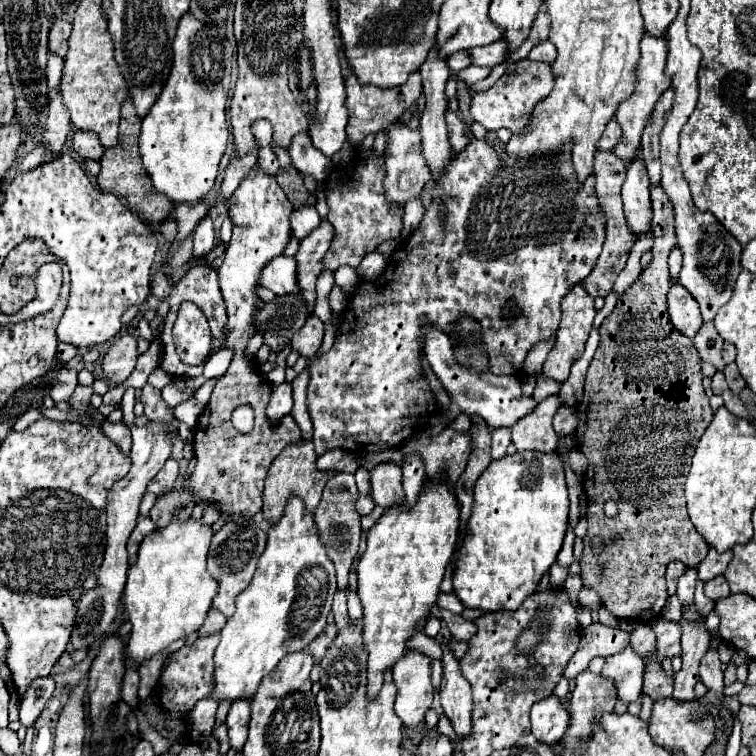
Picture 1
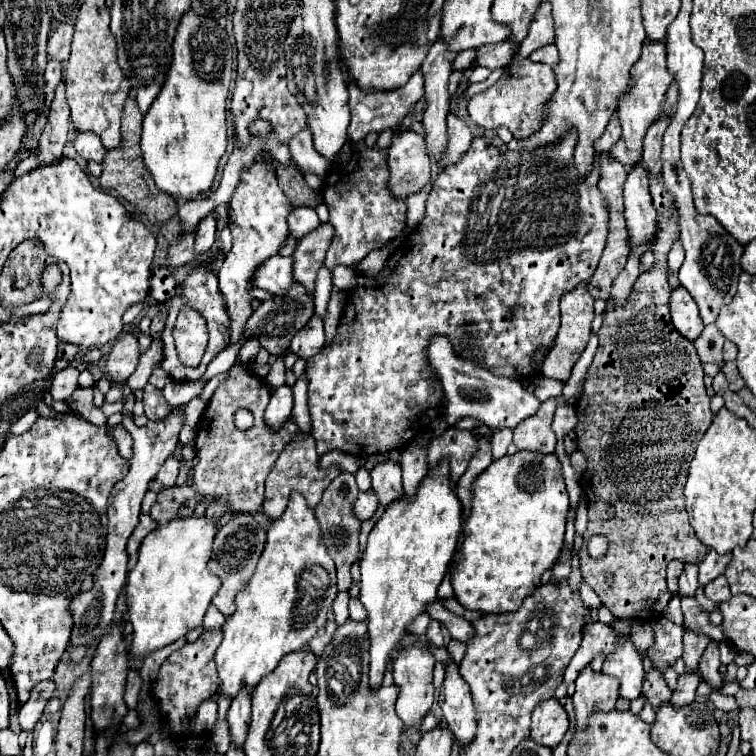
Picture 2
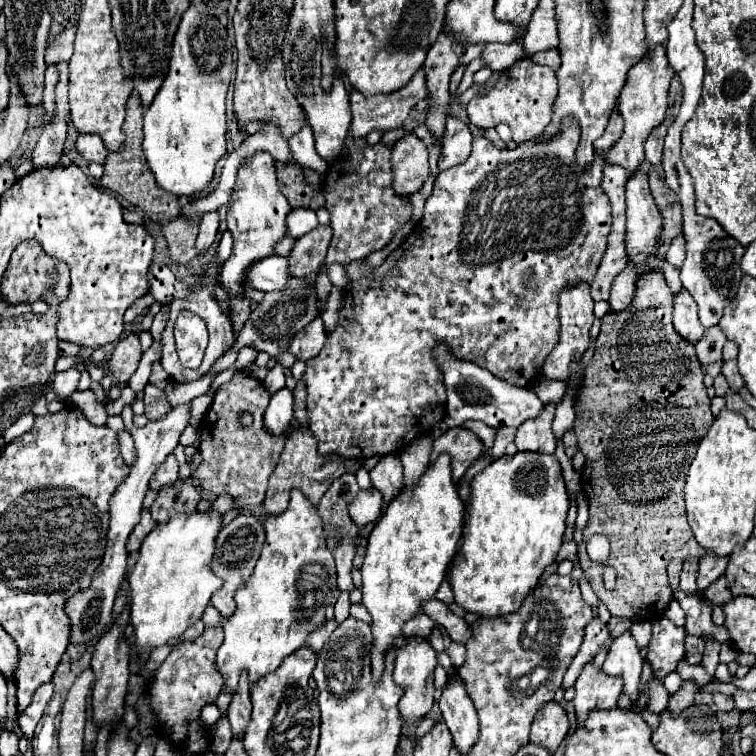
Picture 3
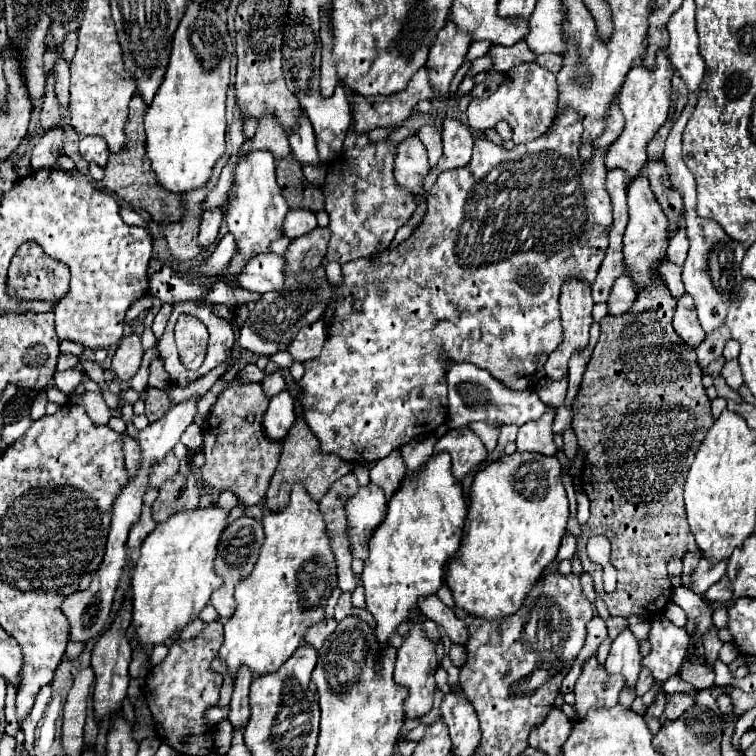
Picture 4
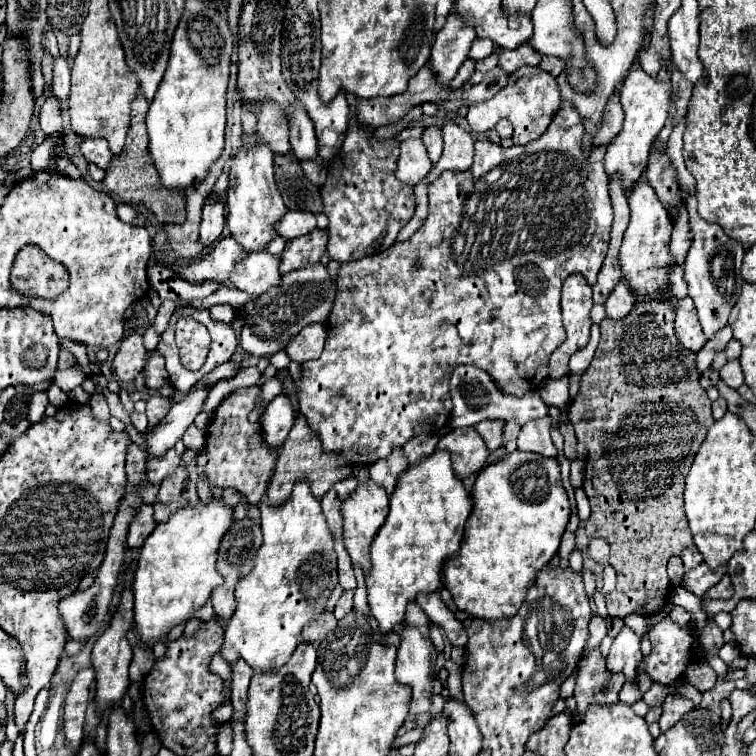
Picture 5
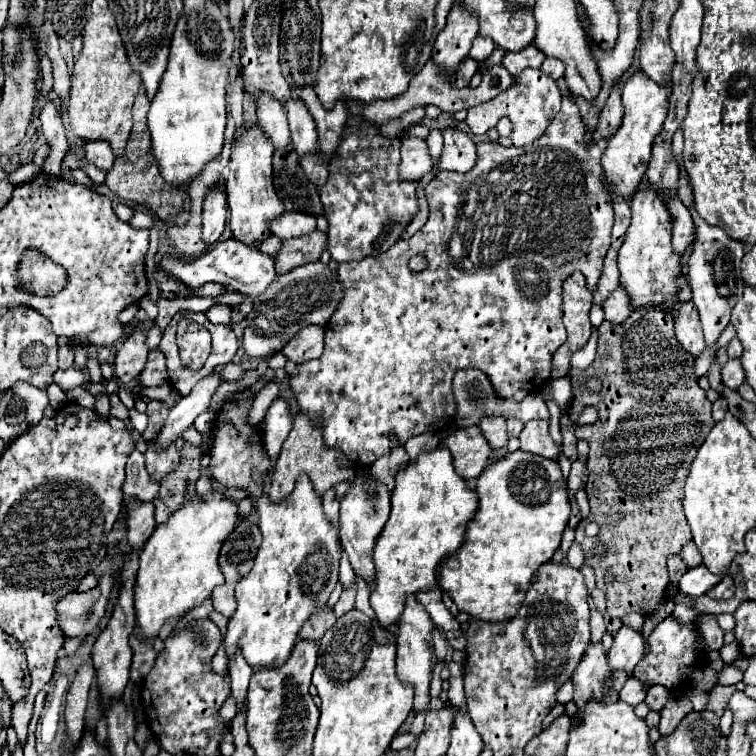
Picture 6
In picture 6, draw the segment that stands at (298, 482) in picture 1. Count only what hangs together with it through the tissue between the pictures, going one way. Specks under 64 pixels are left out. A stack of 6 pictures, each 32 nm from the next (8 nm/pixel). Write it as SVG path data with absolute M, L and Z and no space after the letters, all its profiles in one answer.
M298 412L294 416L292 422L292 430L286 438L286 442L282 444L282 452L276 460L276 468L274 474L270 478L270 490L268 490L268 498L272 502L282 502L284 498L290 496L290 492L294 490L294 482L298 480L300 474L308 474L314 486L314 492L318 496L324 494L324 490L332 488L334 484L342 482L342 480L350 480L354 476L354 464L344 458L344 454L340 454L340 450L328 450L324 446L322 434L320 434L320 424L314 424L308 420L306 414Z

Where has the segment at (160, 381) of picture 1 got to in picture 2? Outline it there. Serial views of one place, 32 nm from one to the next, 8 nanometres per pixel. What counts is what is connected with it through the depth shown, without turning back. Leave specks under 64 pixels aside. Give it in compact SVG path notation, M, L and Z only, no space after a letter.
M156 366L156 368L152 370L152 376L150 376L150 380L148 380L148 382L150 382L152 386L156 386L156 388L160 388L160 390L162 390L170 380L172 380L172 378L170 378L170 376L160 368L160 366Z

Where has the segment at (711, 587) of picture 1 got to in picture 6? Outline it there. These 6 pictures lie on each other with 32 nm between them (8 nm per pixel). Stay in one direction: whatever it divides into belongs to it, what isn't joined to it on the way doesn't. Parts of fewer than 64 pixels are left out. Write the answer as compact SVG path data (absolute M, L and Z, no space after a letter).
M728 574L720 580L720 584L716 584L714 588L708 590L708 596L716 598L716 600L728 600L728 598L732 598L732 594L734 594L734 582Z

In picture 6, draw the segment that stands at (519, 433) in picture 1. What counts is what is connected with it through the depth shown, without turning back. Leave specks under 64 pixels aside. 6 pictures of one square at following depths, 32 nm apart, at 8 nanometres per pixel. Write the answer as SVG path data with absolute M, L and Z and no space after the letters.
M548 420L526 422L518 438L520 438L520 450L558 460L558 446L548 434Z

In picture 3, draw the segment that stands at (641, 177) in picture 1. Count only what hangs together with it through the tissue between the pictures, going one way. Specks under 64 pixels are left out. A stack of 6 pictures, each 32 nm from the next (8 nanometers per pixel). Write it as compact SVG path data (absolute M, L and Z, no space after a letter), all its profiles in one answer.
M640 168L634 174L630 174L626 182L626 250L640 270L644 270L646 256L656 252L658 240L660 240L660 212L656 210L654 198L648 190L648 174Z

